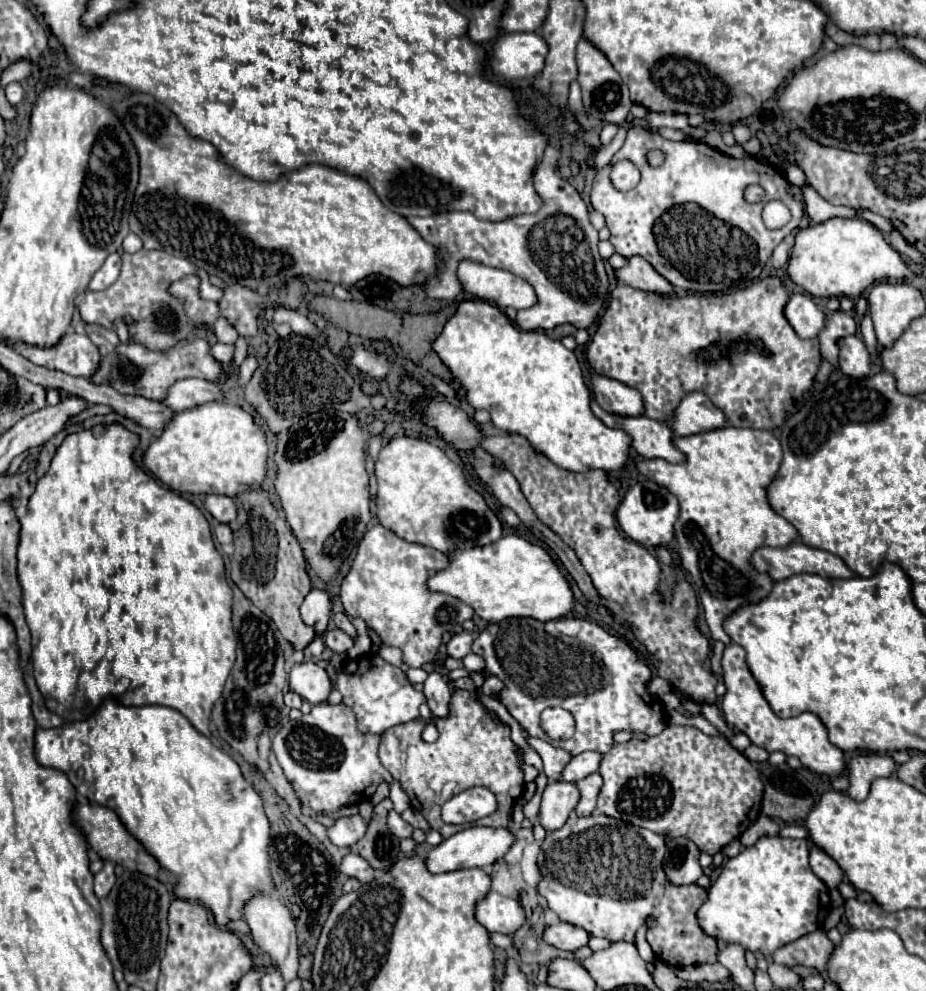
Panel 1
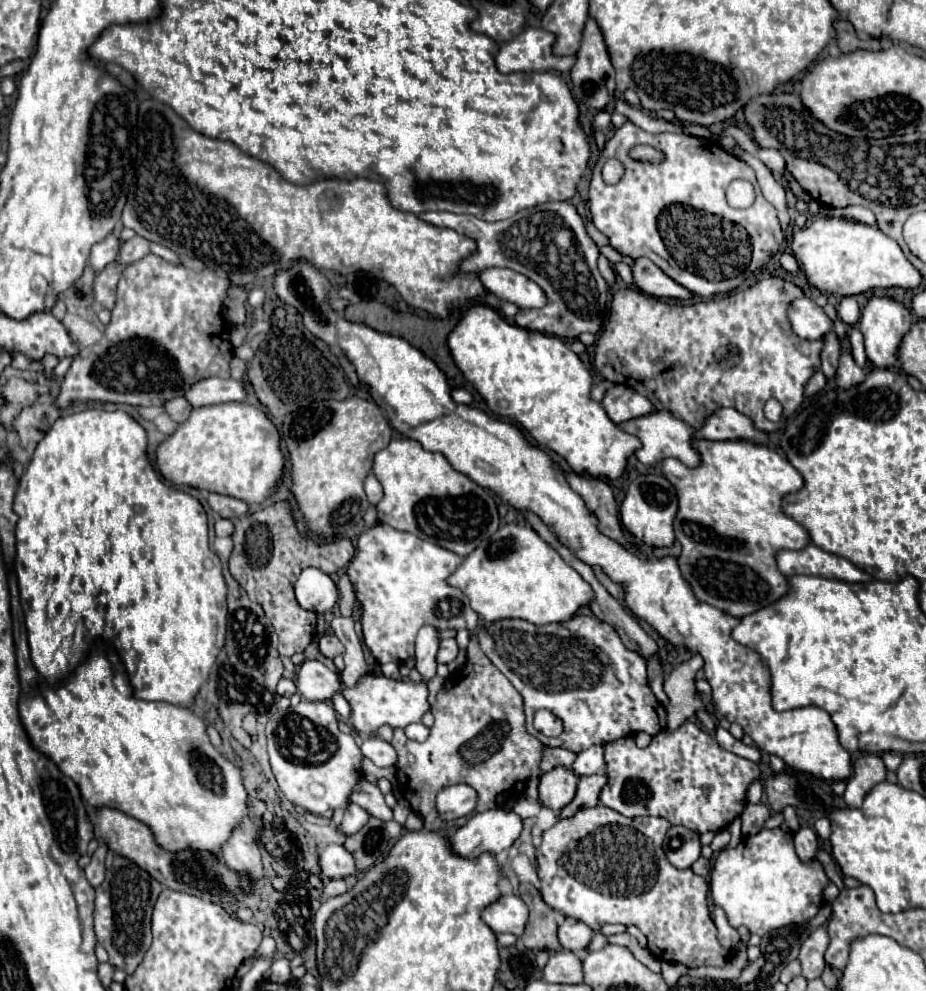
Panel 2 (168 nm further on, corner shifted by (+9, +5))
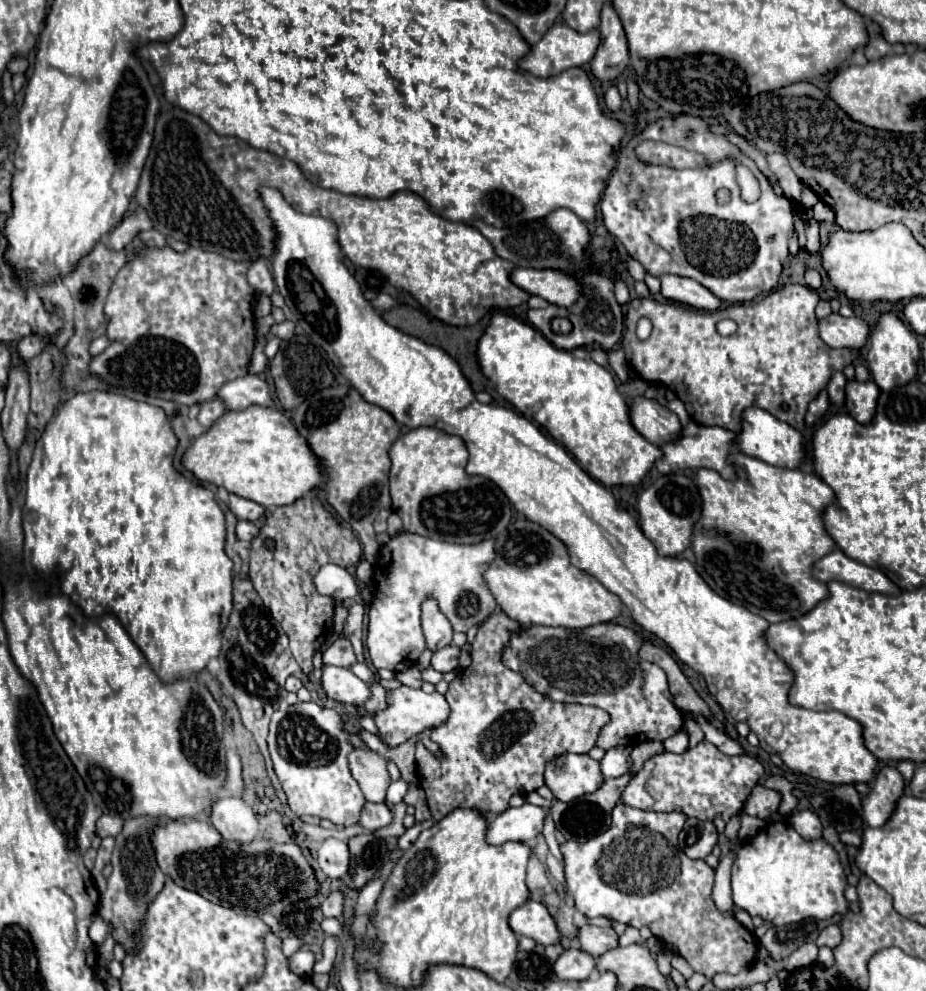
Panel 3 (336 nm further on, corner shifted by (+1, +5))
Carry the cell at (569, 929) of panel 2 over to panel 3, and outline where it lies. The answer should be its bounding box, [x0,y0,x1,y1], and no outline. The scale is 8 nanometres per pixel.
[577,924,619,958]

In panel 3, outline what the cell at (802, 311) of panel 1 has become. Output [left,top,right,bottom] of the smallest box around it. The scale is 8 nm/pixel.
[819,314,869,348]

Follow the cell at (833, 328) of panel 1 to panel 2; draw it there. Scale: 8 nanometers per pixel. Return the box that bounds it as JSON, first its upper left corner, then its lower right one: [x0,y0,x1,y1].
[821,332,839,378]

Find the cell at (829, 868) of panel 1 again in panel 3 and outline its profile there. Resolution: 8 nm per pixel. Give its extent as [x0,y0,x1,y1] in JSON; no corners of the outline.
[791,810,823,840]

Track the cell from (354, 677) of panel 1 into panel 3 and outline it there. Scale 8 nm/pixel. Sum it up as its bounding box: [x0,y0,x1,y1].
[373,686,449,746]

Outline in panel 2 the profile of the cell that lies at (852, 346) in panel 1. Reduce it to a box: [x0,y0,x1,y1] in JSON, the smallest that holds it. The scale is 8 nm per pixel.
[835,350,865,390]

